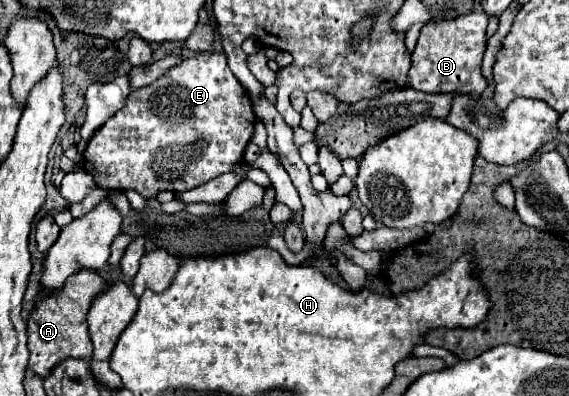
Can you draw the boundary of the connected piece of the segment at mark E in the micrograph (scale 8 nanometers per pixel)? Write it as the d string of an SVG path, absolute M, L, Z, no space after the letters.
M202 52L184 60L184 64L166 72L162 86L144 86L126 98L126 106L118 110L104 126L100 126L84 152L84 168L92 172L96 186L102 190L136 190L144 198L152 198L162 190L184 192L206 184L208 180L230 172L232 164L242 160L242 152L252 138L256 114L248 92L236 80L226 64L226 54Z

